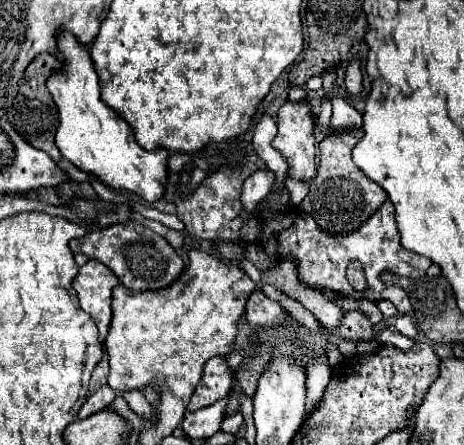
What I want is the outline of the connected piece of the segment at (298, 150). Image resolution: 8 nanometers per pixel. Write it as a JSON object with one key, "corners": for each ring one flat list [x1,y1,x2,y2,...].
{"corners":[[307,100,285,102,277,116,279,132,273,146,287,158,289,176,311,180,315,176,315,132,313,114]]}

